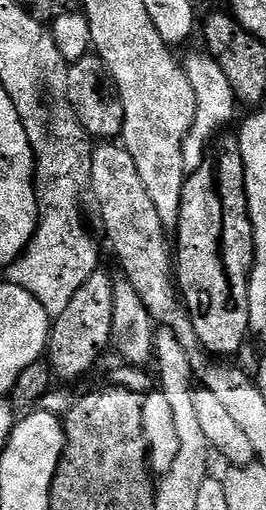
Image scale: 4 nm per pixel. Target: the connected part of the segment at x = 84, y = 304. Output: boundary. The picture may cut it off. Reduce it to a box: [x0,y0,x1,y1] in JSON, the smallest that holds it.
[46,271,116,383]

